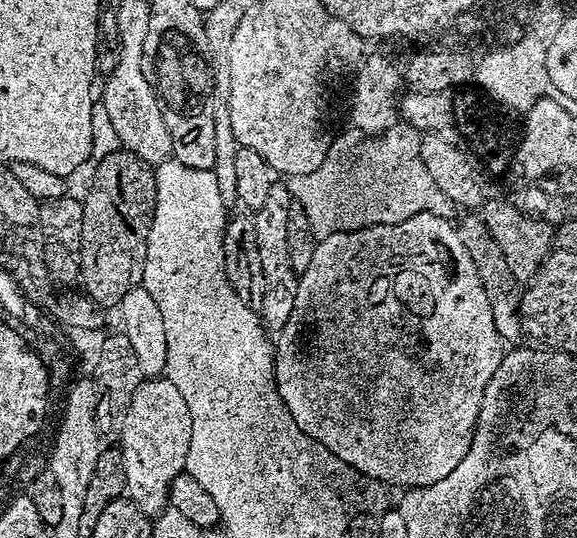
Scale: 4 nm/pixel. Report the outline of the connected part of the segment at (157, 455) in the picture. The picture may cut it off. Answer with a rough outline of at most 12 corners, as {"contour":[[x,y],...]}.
{"contour":[[169,378],[134,385],[119,449],[125,494],[166,509],[191,412]]}

